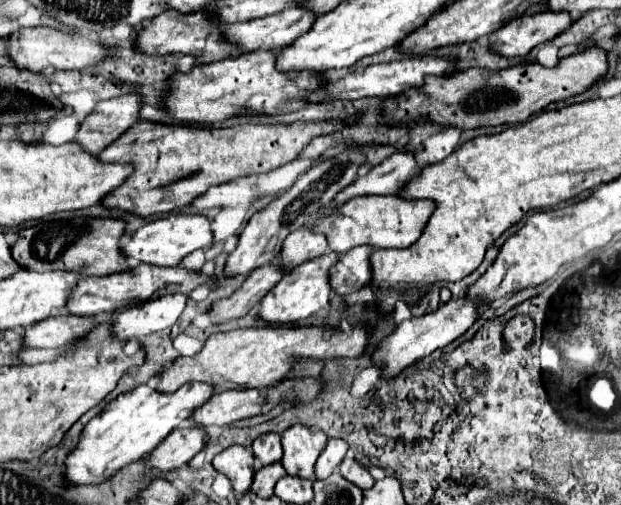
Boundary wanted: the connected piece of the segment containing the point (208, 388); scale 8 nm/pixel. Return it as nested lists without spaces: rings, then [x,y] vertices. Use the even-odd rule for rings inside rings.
[[[186,383],[178,391],[162,393],[148,385],[140,385],[128,393],[118,395],[108,407],[96,415],[84,429],[78,447],[66,459],[66,481],[68,483],[100,483],[124,465],[144,457],[158,443],[166,439],[178,425],[188,421],[196,409],[200,409],[212,395],[216,387],[212,383]]]

